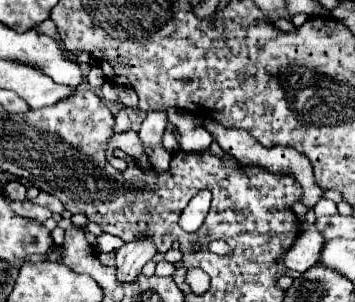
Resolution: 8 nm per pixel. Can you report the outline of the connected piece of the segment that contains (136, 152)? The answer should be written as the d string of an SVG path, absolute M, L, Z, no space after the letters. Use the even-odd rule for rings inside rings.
M128 130L128 132L122 132L122 134L114 134L110 140L108 140L108 148L120 148L124 150L128 156L132 158L138 158L140 154L144 154L144 148L140 144L140 138L136 132Z

